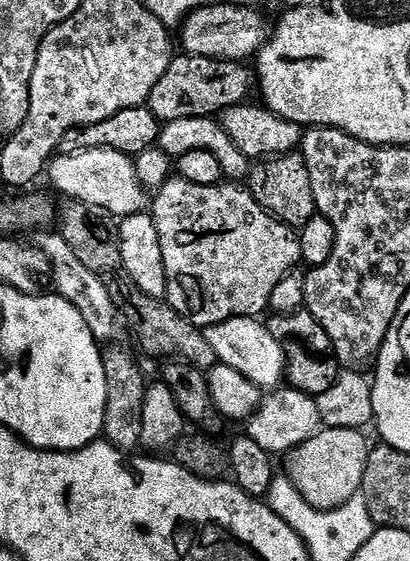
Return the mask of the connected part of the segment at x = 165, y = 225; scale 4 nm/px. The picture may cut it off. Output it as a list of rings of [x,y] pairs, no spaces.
[[[170,177],[168,181],[161,186],[160,191],[156,192],[154,201],[151,203],[151,214],[155,221],[155,229],[159,229],[159,241],[163,245],[163,265],[167,273],[167,289],[165,290],[165,299],[175,309],[177,315],[181,315],[187,321],[191,321],[199,328],[214,327],[228,319],[248,319],[250,317],[261,317],[264,311],[270,310],[269,302],[271,293],[275,293],[275,285],[283,281],[283,277],[289,274],[301,263],[301,240],[298,232],[286,225],[280,223],[274,215],[268,215],[255,201],[255,197],[248,189],[241,185],[216,185],[204,187],[203,185],[192,184],[191,181],[180,177]]]

